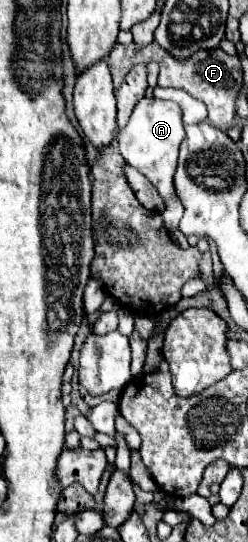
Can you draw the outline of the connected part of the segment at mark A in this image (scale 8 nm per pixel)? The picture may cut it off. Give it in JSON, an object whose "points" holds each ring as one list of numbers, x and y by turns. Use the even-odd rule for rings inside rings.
{"points":[[144,97,132,111,132,117,124,129,120,129,120,155,126,159,128,165,136,167,142,175,154,183,158,193,166,199,166,210,162,213,164,225,174,231,178,228,184,213,184,207,177,198,174,190,174,169,178,163,178,147,184,139,184,123,182,111,172,101,148,99]]}

